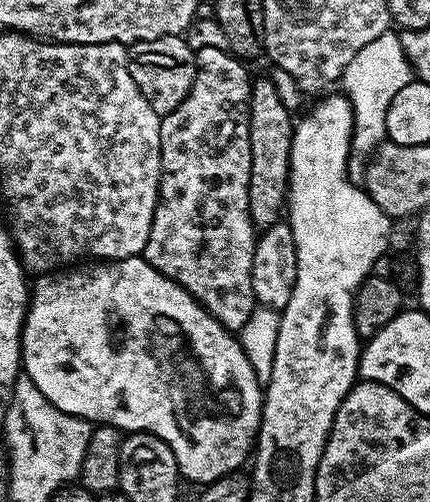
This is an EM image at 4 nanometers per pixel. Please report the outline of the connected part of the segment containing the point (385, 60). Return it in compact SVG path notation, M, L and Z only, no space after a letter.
M389 29L382 33L366 49L358 49L354 61L346 65L342 76L343 94L352 102L354 113L354 130L352 132L352 149L357 156L368 157L385 142L386 109L390 109L390 101L394 101L394 93L403 89L407 83L413 82L414 70L400 44L400 36L395 30Z

